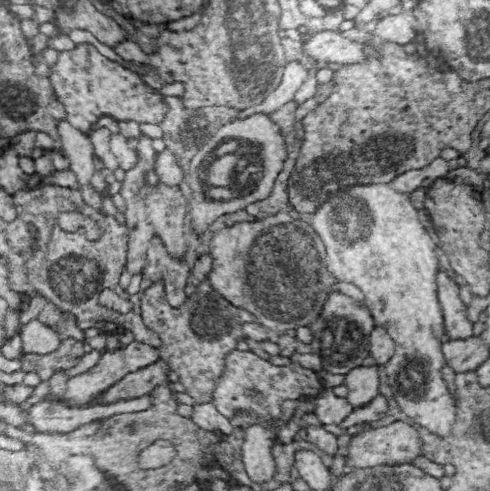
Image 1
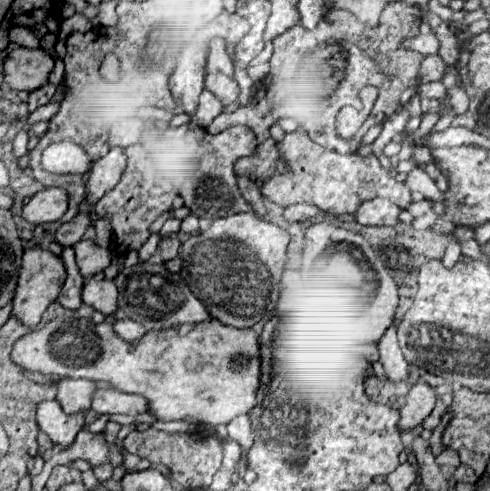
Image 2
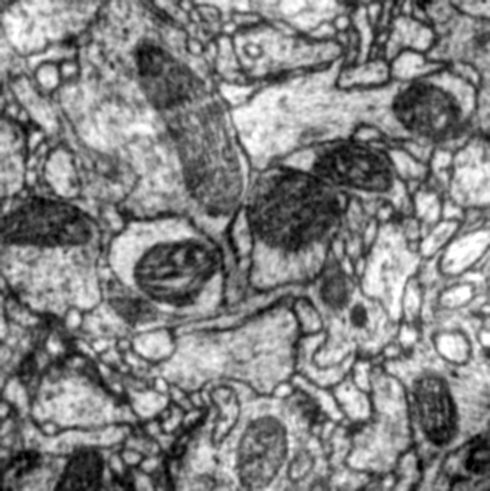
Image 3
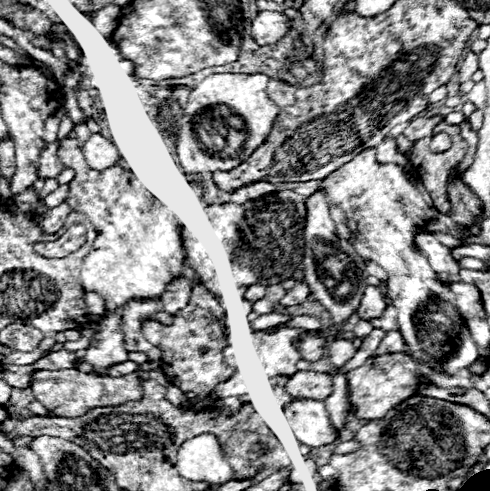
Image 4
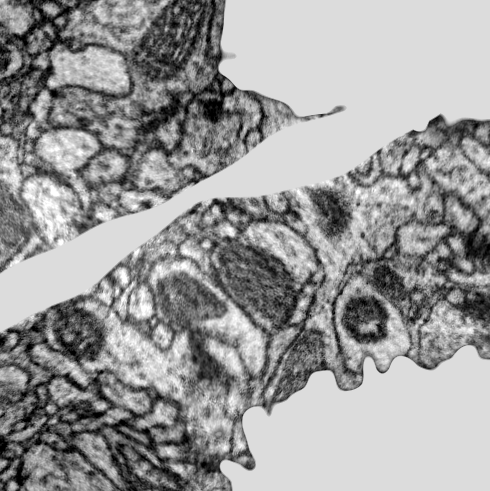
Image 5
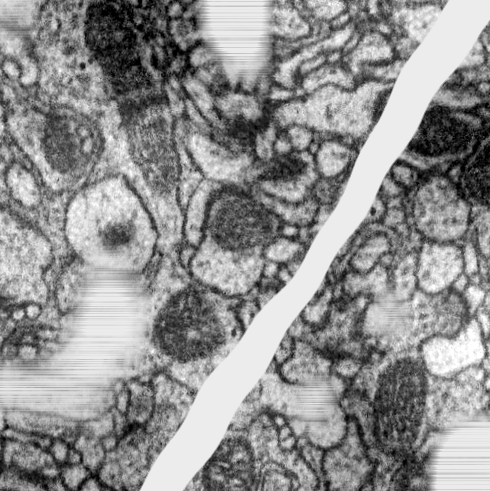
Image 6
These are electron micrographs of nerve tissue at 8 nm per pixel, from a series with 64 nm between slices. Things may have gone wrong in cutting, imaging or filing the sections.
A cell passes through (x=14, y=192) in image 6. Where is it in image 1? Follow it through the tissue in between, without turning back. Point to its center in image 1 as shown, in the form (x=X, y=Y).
(x=328, y=47)

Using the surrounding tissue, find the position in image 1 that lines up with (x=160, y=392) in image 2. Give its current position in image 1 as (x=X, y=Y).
(x=421, y=282)

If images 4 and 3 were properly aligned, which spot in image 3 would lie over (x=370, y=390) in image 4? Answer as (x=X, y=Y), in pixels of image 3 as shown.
(x=472, y=197)

